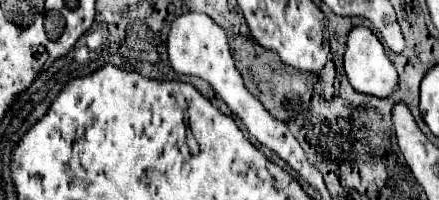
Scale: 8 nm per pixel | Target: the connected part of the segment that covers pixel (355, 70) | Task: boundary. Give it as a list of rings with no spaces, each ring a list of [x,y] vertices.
[[[363,26],[351,28],[351,32],[347,34],[347,50],[343,56],[343,66],[351,86],[361,94],[389,96],[397,86],[397,72],[393,68],[393,62],[387,58],[383,44],[369,28],[363,28]]]

